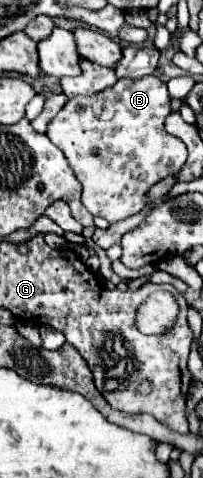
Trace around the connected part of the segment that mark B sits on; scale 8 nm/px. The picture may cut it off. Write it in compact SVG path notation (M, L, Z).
M156 76L144 78L120 78L112 88L94 94L70 98L66 106L50 120L46 136L68 158L82 184L82 204L94 216L102 216L108 222L126 220L144 210L146 192L170 174L176 174L186 162L186 146L164 130L164 120L172 112L166 84Z

